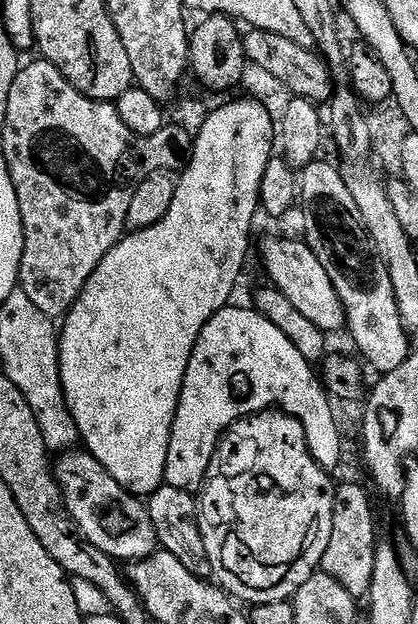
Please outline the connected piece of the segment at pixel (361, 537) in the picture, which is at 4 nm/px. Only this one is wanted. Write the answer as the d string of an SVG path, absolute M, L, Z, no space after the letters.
M339 484L334 491L332 515L332 539L328 539L328 551L324 551L321 572L332 575L348 595L362 599L372 587L372 575L376 571L376 547L380 540L378 525L374 522L374 505L362 485Z

